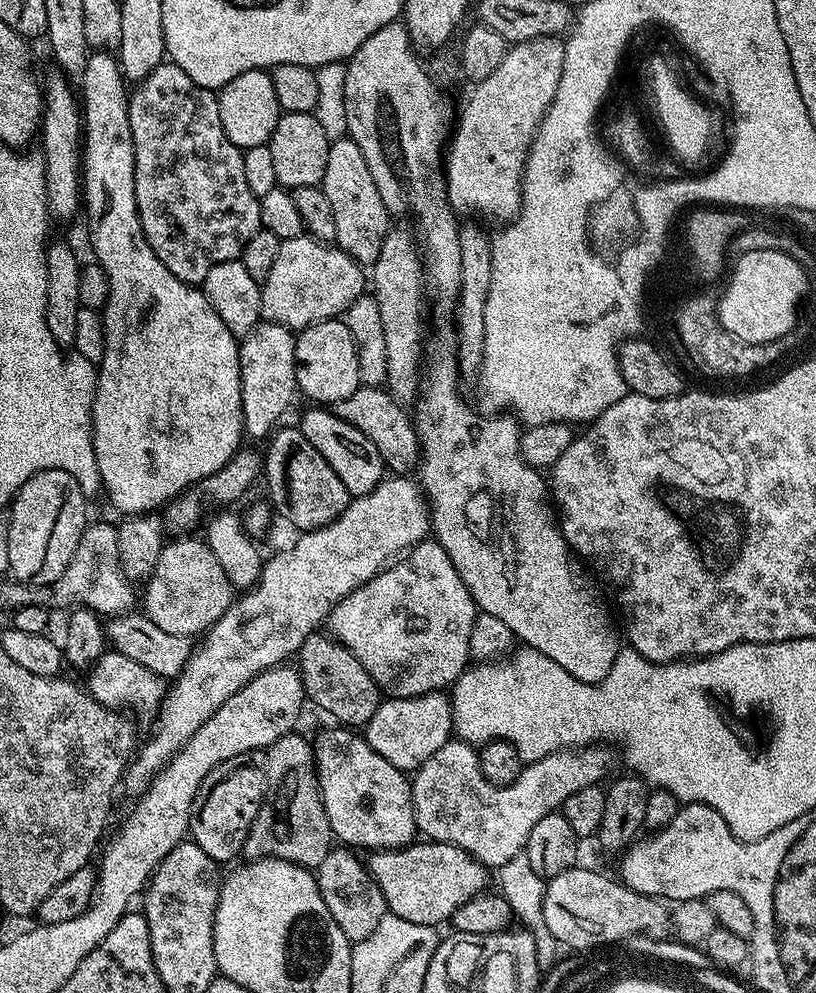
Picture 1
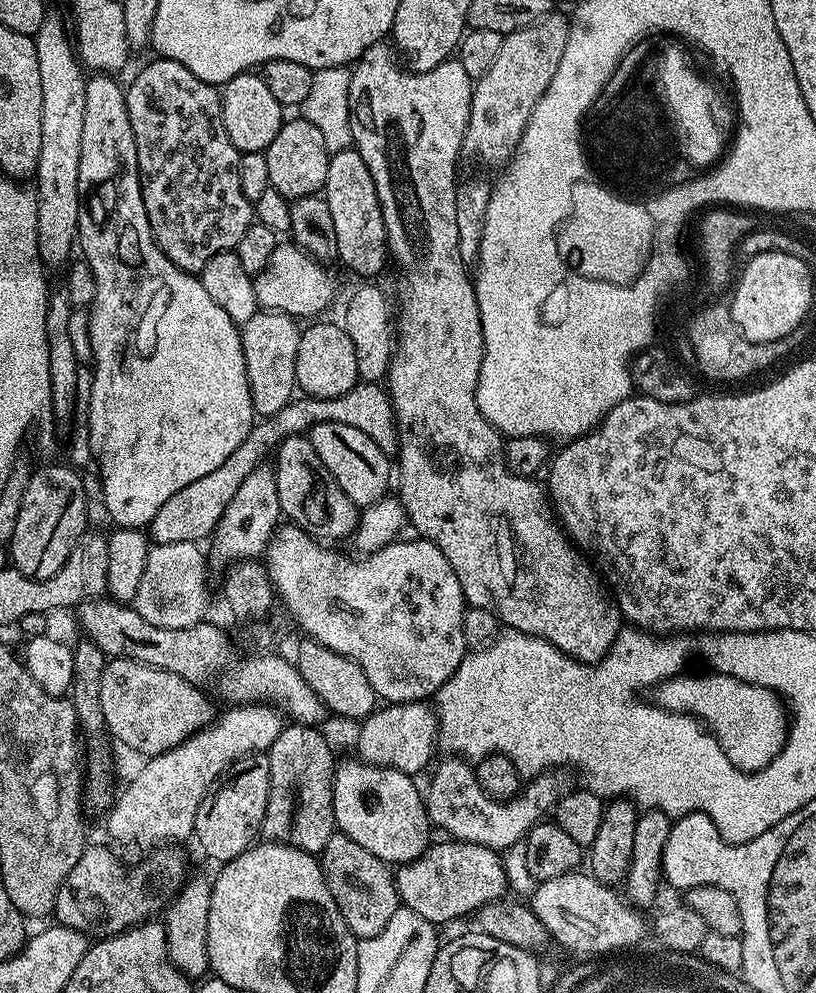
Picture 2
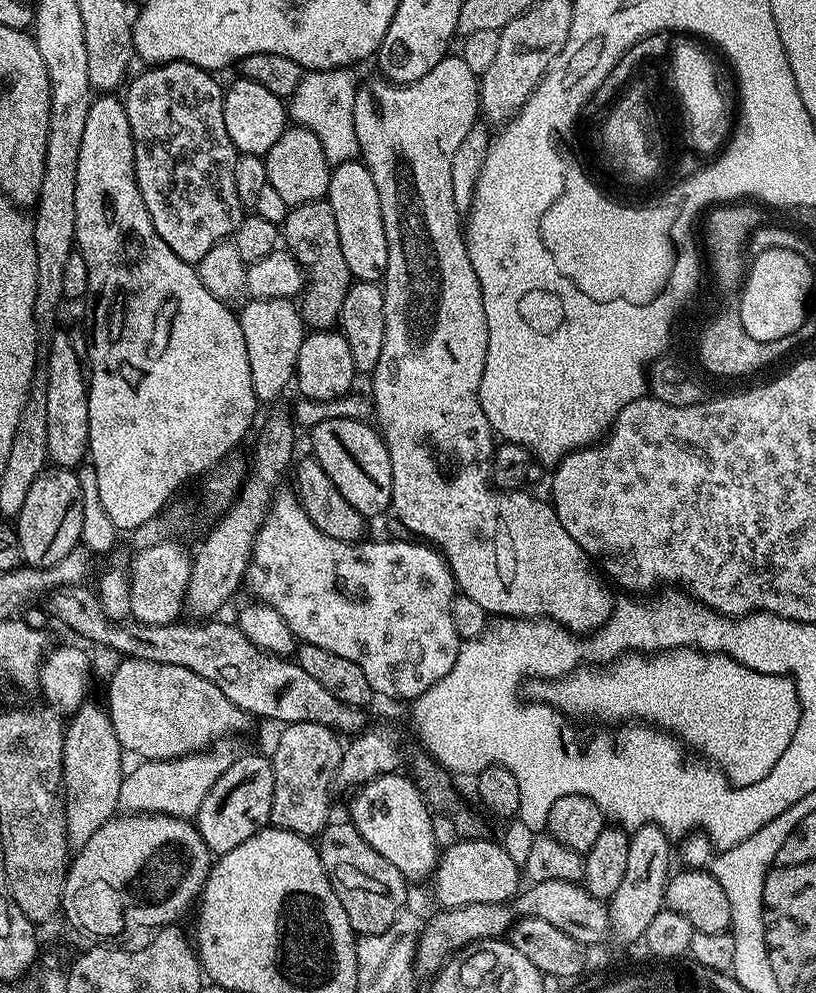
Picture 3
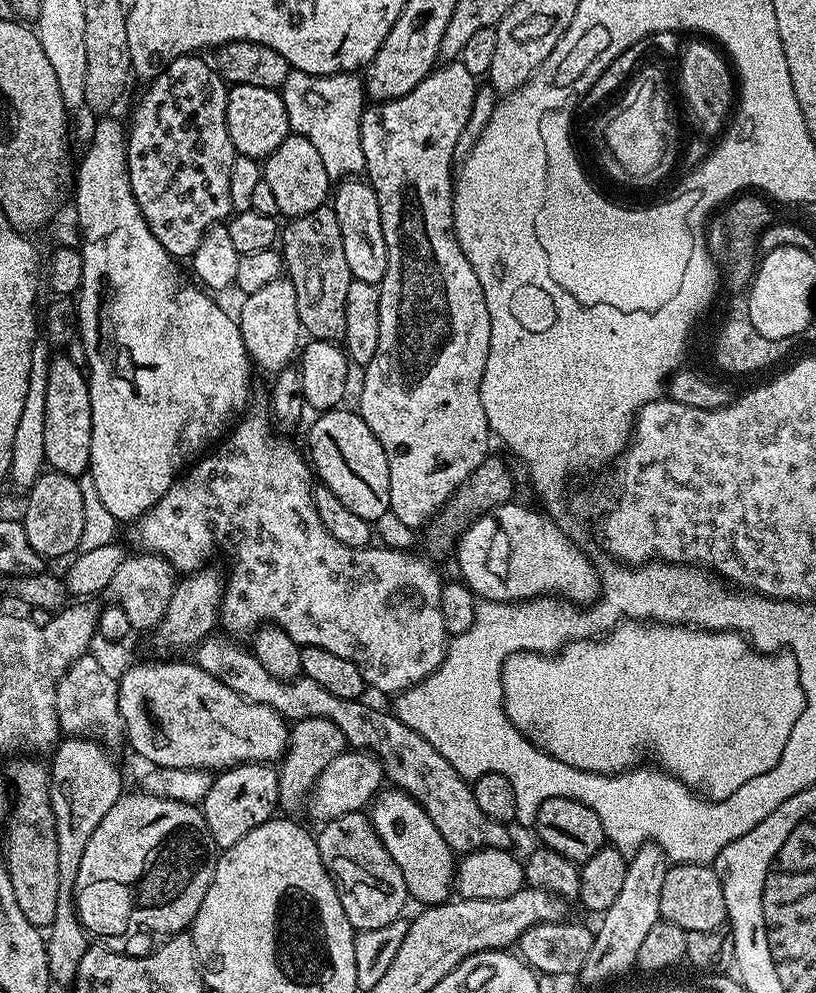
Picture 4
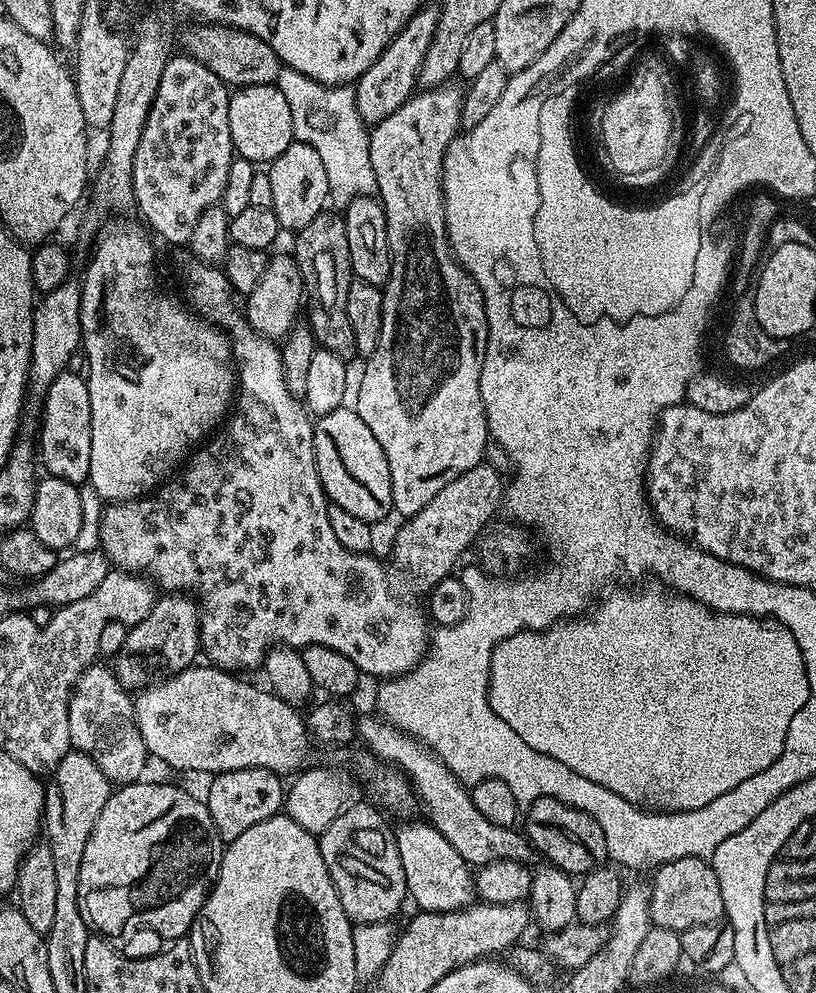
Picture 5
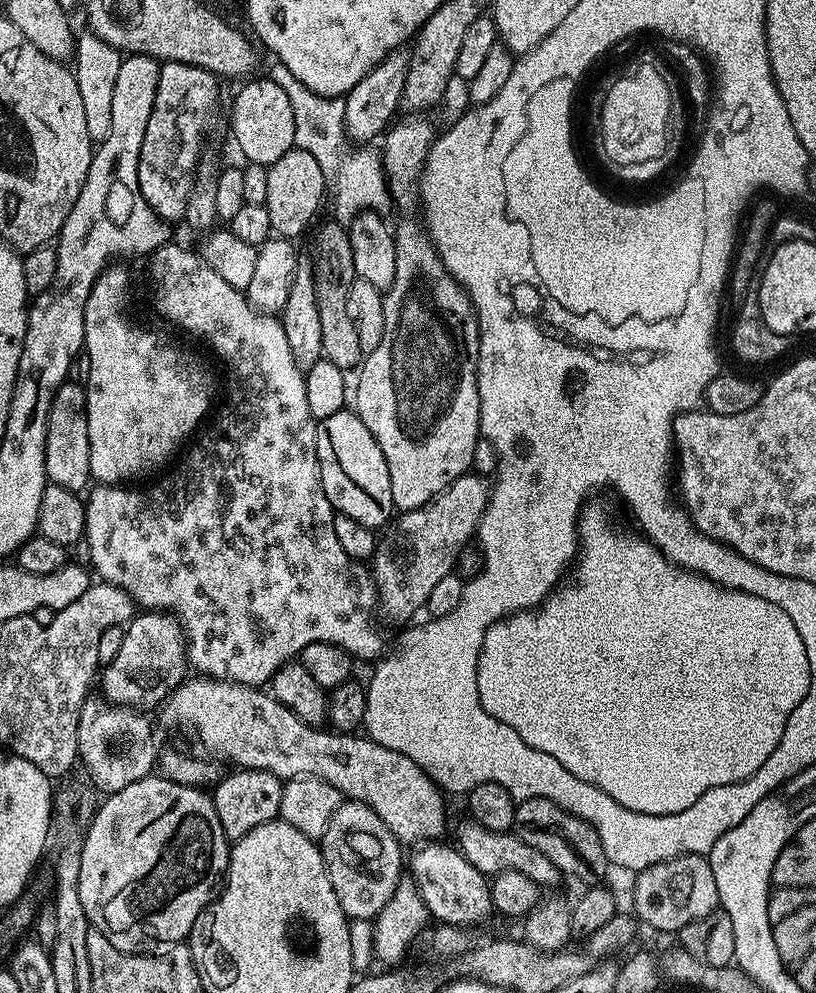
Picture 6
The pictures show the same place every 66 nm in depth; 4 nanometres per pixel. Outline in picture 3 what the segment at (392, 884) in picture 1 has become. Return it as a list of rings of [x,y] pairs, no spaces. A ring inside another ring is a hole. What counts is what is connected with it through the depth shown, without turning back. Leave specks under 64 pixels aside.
[[[489,838],[479,840],[457,839],[448,849],[439,853],[430,877],[432,892],[441,909],[461,908],[467,904],[508,904],[521,891],[522,870],[510,858],[503,843]]]

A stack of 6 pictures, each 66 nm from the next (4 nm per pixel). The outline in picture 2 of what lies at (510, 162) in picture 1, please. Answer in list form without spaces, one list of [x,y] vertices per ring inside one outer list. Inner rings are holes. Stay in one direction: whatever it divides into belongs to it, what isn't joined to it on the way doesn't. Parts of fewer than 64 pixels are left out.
[[[546,15],[530,26],[507,33],[498,58],[494,58],[494,66],[475,81],[463,151],[477,156],[488,168],[499,169],[511,160],[512,151],[526,130],[526,122],[534,106],[538,106],[538,98],[546,94],[554,70],[558,70],[558,62],[566,50],[569,21],[556,15]]]

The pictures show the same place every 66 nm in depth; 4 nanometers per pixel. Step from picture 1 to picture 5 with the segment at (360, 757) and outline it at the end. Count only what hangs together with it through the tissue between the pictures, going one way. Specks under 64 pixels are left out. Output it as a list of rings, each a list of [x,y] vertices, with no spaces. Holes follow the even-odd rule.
[[[404,822],[401,828],[395,829],[396,845],[398,846],[398,858],[402,858],[402,870],[406,874],[406,886],[408,887],[408,896],[417,905],[415,906],[422,912],[453,912],[459,908],[466,908],[473,903],[476,896],[476,885],[474,883],[474,872],[470,865],[462,858],[462,854],[458,854],[458,850],[454,850],[454,846],[450,846],[450,842],[446,842],[446,838],[442,838],[442,834],[432,825],[431,822],[423,822],[424,824],[408,824],[412,822]]]

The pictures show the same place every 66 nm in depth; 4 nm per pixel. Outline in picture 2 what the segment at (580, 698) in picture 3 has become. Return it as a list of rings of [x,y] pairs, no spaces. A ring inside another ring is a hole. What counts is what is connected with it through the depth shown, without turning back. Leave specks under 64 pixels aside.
[[[709,671],[709,676],[681,674],[659,685],[661,708],[671,712],[686,712],[703,722],[717,742],[724,747],[724,754],[743,772],[760,772],[784,748],[788,738],[790,716],[784,713],[784,704],[775,696],[771,687],[747,684],[733,676]]]

